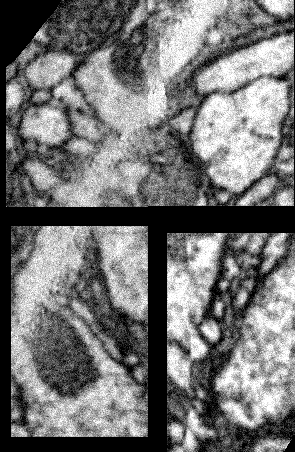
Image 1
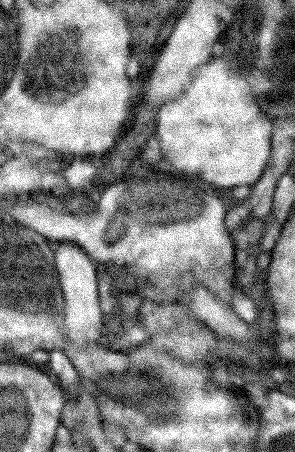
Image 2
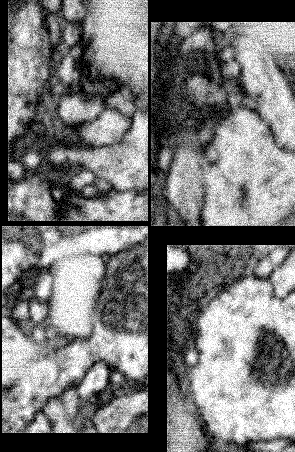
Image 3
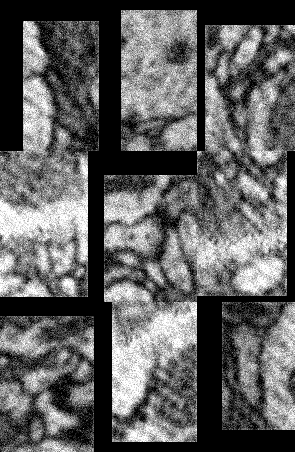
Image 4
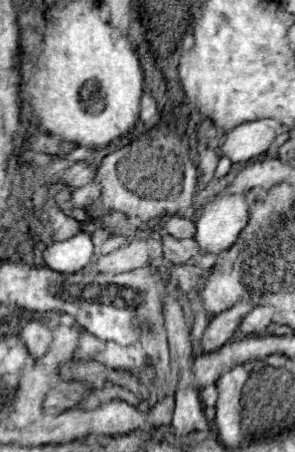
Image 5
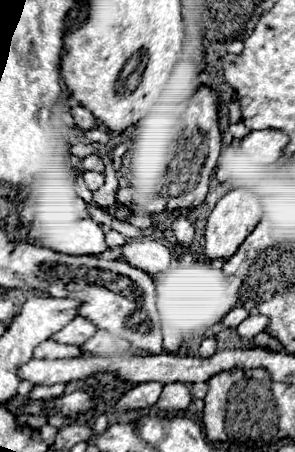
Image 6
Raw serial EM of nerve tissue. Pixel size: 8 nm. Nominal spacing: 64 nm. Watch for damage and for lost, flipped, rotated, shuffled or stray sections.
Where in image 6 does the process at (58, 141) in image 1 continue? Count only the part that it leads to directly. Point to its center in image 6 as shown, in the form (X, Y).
(264, 145)

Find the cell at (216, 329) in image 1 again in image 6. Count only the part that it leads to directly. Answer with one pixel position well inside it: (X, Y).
(85, 237)

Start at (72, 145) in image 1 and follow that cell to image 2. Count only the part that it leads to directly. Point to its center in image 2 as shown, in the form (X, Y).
(55, 184)

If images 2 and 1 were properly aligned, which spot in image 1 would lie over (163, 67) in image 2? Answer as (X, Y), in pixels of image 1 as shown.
(241, 60)

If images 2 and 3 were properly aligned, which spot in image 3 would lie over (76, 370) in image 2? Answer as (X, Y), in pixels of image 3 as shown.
(80, 382)

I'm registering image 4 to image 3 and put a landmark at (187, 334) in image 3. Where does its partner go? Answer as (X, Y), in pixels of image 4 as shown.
(83, 44)

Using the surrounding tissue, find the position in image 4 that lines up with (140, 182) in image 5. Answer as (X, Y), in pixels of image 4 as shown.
(25, 188)

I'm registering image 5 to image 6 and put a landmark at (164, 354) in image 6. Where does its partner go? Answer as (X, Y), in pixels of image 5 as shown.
(172, 357)

